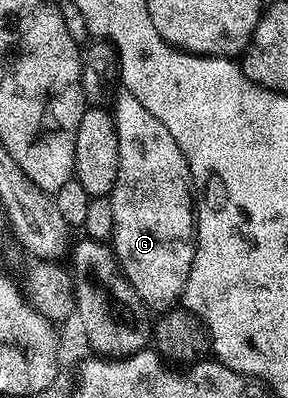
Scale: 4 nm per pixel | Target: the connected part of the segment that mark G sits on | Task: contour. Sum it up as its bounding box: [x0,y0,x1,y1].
[110,90,196,309]

